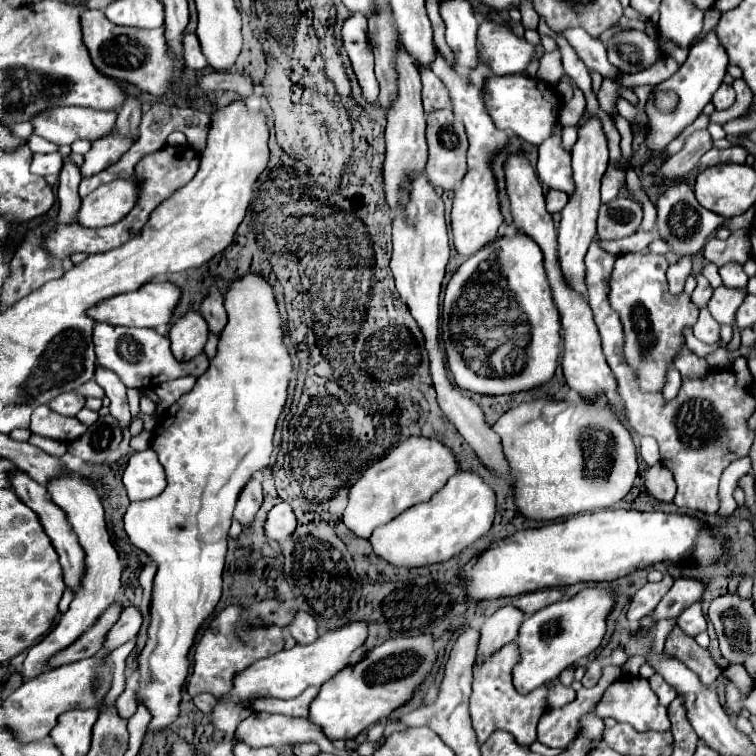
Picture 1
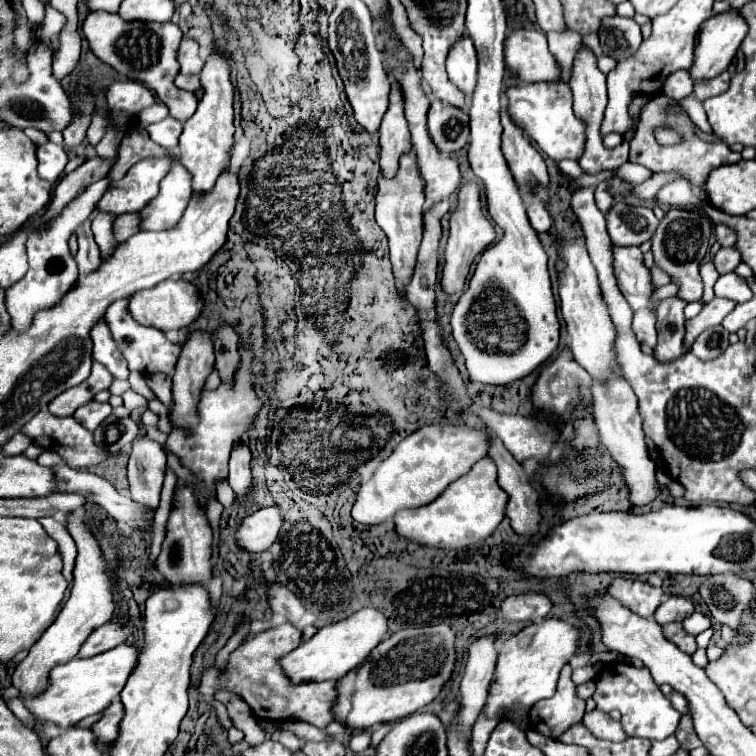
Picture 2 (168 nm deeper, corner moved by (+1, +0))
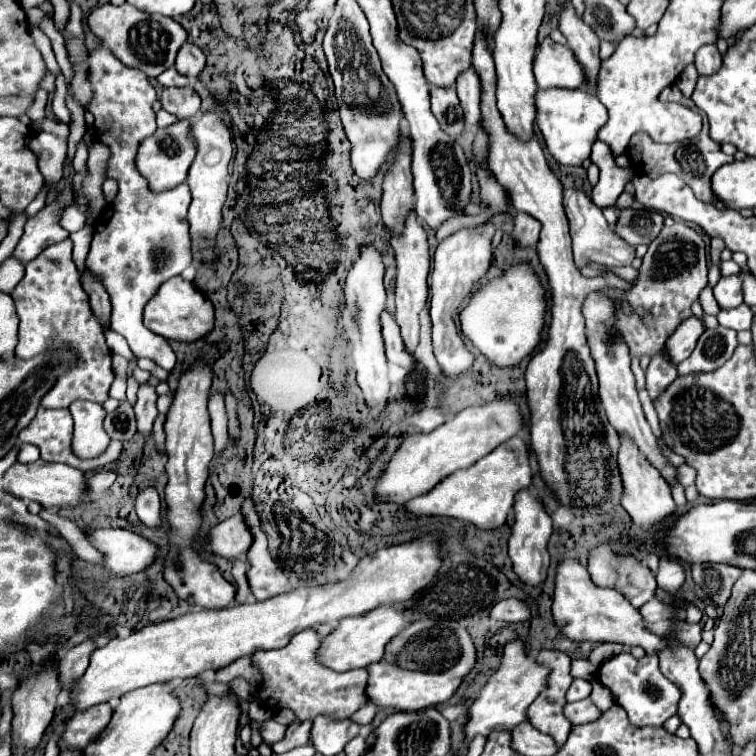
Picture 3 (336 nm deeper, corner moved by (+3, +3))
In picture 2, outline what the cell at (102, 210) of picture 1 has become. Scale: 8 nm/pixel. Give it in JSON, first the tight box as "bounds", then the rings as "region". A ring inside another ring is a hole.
{"bounds":[96,157,172,217],"region":[[[172,157],[144,159],[136,163],[120,181],[114,181],[108,187],[96,203],[96,211],[118,217],[144,209],[148,201],[158,195],[158,183],[170,171],[172,163]]]}

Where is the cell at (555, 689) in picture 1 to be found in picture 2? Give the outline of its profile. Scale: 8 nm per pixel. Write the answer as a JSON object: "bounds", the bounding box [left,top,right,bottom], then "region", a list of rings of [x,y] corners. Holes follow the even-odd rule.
{"bounds":[530,665,586,739],"region":[[[564,665],[560,671],[556,693],[550,699],[538,701],[530,713],[530,727],[538,729],[538,733],[556,739],[562,731],[566,731],[570,725],[582,721],[584,705],[586,701],[576,695],[576,685],[570,679],[572,667]]]}

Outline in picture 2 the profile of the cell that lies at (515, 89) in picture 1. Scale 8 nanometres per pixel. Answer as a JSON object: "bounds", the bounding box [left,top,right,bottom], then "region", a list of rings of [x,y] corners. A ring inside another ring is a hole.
{"bounds":[504,81,584,161],"region":[[[540,81],[540,83],[520,83],[504,91],[506,109],[510,119],[554,161],[578,159],[582,153],[584,129],[572,111],[570,87],[562,81]]]}

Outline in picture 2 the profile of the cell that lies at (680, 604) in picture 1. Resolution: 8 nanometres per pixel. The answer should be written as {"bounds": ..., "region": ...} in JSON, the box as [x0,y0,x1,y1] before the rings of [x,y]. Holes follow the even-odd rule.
{"bounds":[654,595,694,625],"region":[[[672,595],[672,597],[668,597],[666,601],[660,603],[660,607],[654,613],[654,619],[656,619],[656,623],[666,625],[666,623],[672,623],[672,621],[682,621],[692,611],[694,611],[694,605],[686,603],[686,597]]]}

